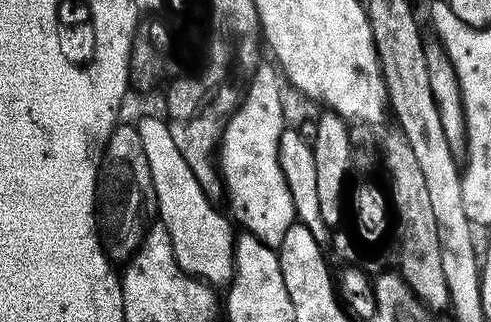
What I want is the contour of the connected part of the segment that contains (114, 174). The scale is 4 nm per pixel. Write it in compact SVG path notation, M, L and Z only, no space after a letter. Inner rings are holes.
M129 132L125 138L110 140L110 144L103 149L100 168L96 175L96 196L99 199L99 221L103 229L105 226L109 230L108 238L106 234L107 253L112 256L115 254L135 255L146 227L153 221L156 210L156 193L154 184L150 180L150 164L146 164L146 152L142 152L142 140L134 132Z

